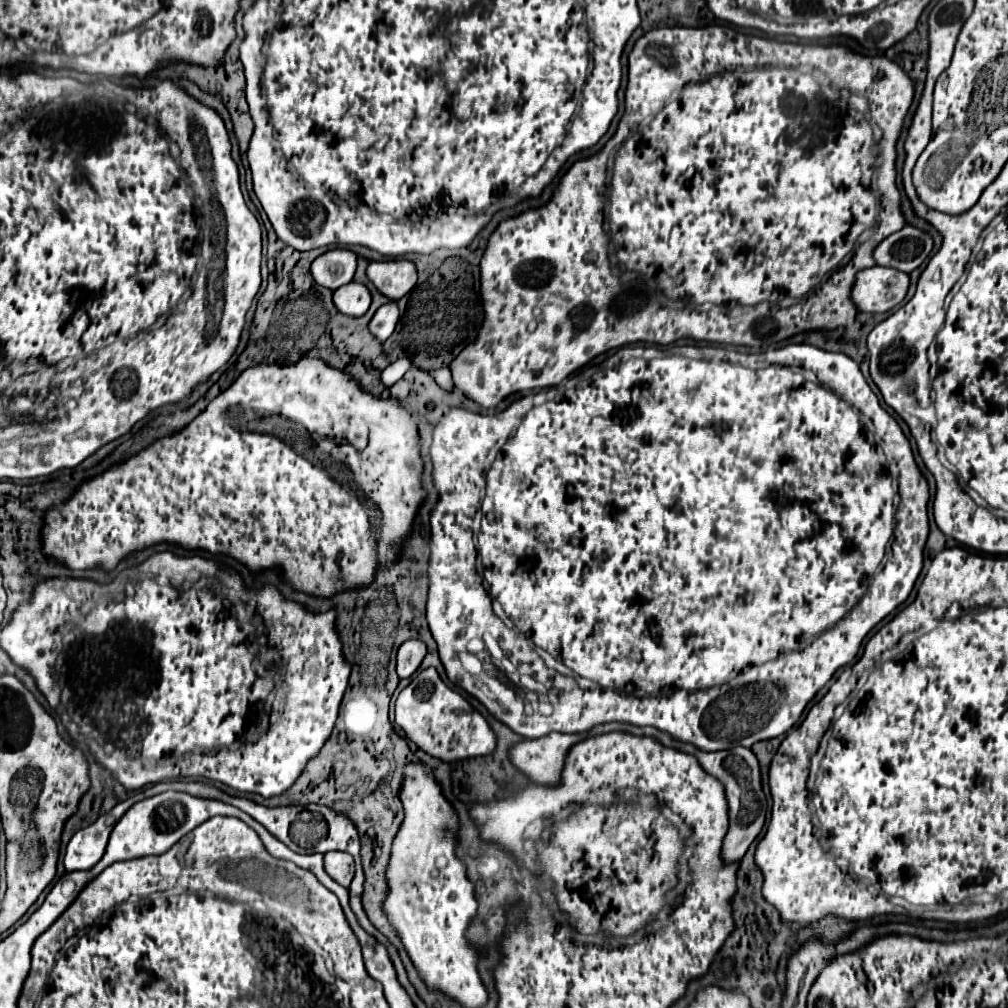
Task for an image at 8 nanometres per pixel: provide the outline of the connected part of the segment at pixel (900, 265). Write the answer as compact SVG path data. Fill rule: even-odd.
M905 225L901 231L883 239L875 249L873 257L883 267L911 273L931 255L933 245L933 237L927 231Z

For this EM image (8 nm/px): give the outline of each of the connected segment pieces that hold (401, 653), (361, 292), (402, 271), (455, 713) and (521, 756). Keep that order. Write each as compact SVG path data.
M405 641L397 651L399 677L411 677L419 669L425 655L427 655L427 645L423 641Z
M351 281L343 289L337 289L333 293L333 303L341 313L351 317L361 317L367 313L371 305L371 293L363 283Z
M373 261L367 267L367 277L385 297L397 301L407 295L417 283L417 269L413 261Z
M433 667L417 673L399 693L395 703L395 723L421 751L445 763L487 755L495 749L495 733L489 723L457 691L449 689Z
M549 733L547 737L539 739L521 739L509 747L509 761L533 781L543 785L555 785L559 781L567 751L583 737L593 735Z

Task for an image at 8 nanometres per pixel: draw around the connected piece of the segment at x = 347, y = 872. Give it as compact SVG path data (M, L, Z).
M329 851L329 853L325 853L325 869L339 885L349 887L353 875L355 875L355 861L349 853Z

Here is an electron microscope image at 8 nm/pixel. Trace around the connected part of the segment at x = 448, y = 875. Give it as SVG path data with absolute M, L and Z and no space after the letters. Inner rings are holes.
M409 763L405 767L405 781L401 787L401 801L405 807L405 821L395 837L391 849L391 861L387 867L389 895L383 909L397 929L409 957L413 959L419 975L425 979L429 989L439 989L445 995L457 999L465 1007L481 1007L487 1001L487 993L477 975L477 951L465 941L465 929L469 919L477 911L473 901L473 883L465 879L465 867L455 855L457 843L457 815L449 801L445 801L441 787L437 785L433 771L423 763Z

